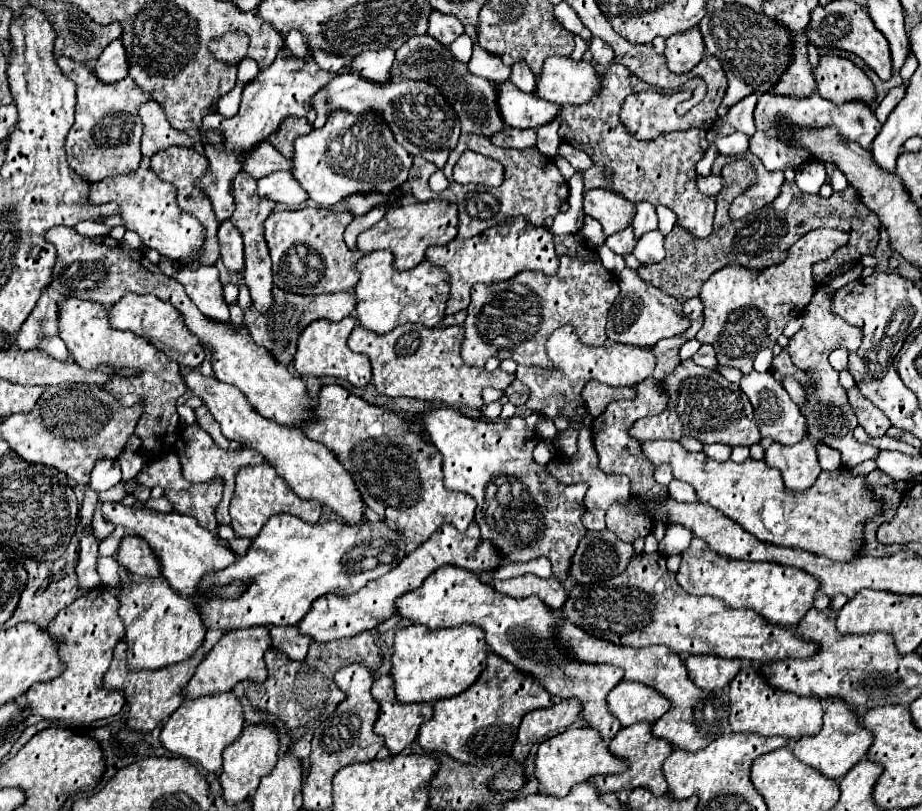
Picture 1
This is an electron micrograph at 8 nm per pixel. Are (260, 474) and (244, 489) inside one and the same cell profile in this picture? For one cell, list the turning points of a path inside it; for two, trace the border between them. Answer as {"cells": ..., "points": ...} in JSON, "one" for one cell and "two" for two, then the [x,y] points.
{"cells":"one","points":[[247,479]]}

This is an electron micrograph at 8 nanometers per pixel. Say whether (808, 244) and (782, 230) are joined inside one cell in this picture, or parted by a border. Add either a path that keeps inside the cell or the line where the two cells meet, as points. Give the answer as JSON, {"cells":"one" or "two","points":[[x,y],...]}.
{"cells":"two","points":[[767,267],[782,263],[786,259],[788,250],[809,231],[831,228],[846,233]]}

